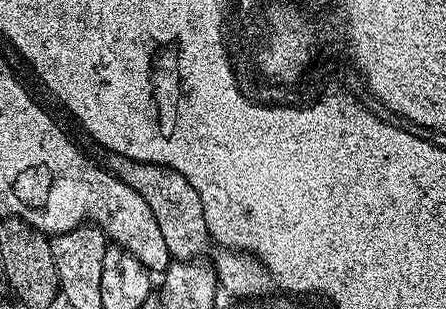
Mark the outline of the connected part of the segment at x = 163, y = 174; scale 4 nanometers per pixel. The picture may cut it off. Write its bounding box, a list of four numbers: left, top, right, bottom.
[104,153,211,259]

